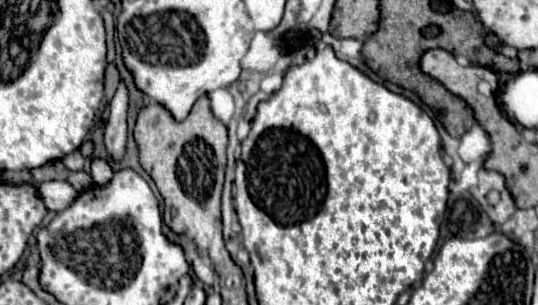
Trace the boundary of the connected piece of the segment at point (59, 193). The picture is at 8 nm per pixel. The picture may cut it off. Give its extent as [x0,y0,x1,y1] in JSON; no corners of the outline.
[38,181,80,211]

